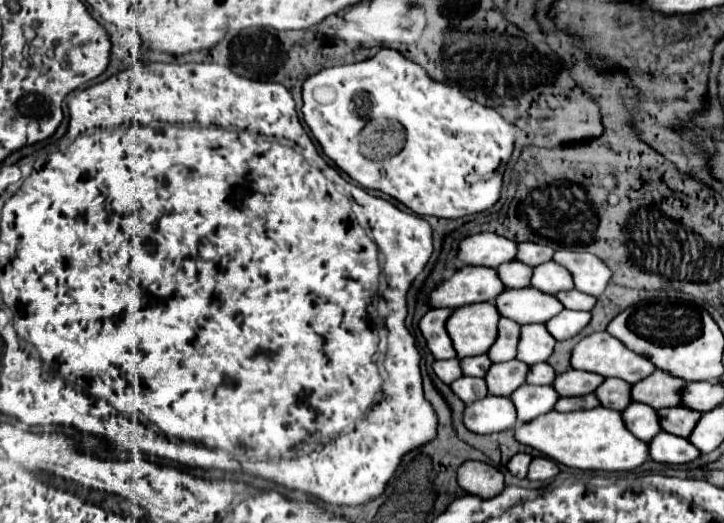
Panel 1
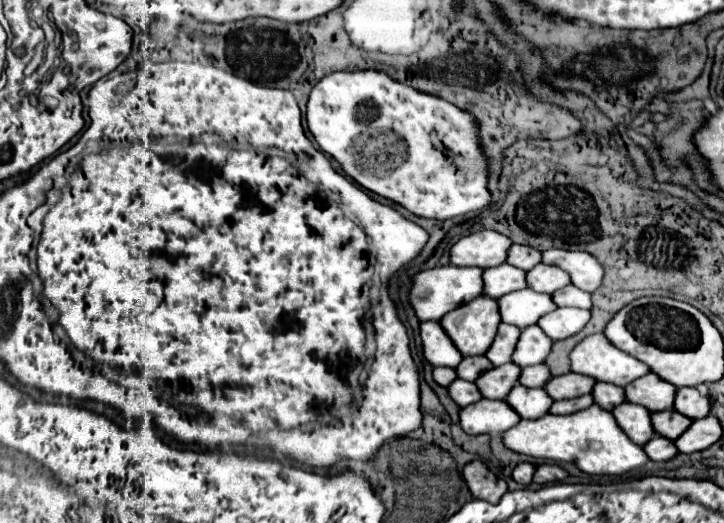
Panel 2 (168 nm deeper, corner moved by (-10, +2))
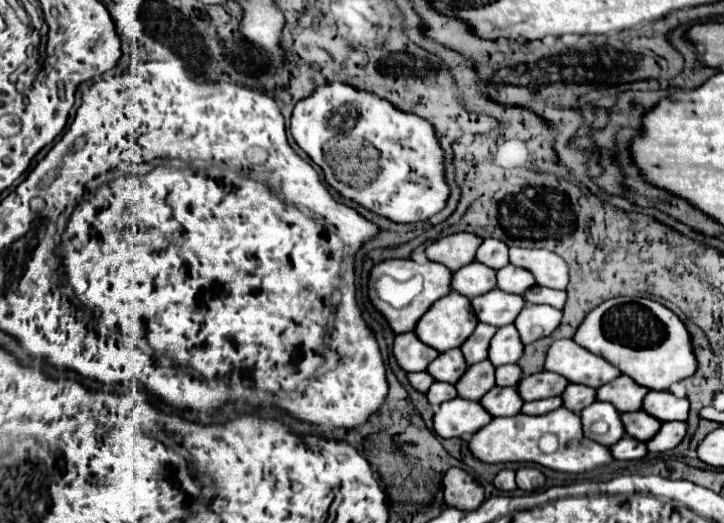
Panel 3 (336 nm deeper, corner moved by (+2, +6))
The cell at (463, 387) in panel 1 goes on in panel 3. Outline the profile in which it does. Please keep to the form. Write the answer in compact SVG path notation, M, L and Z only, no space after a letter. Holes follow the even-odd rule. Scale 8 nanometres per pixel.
M434 382L434 384L430 386L430 390L426 392L426 396L428 396L432 408L438 408L442 402L448 402L448 400L456 398L458 392L456 392L456 386L454 386L454 384L448 384L448 382Z

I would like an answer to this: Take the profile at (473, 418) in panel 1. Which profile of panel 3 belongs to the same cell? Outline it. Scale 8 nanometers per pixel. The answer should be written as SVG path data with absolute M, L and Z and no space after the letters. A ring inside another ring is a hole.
M454 398L440 406L434 414L434 430L442 438L458 438L462 434L474 434L486 424L490 424L492 416L480 402Z

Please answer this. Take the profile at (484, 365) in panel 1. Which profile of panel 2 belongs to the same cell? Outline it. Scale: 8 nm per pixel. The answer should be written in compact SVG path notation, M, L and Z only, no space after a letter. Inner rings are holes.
M468 356L468 358L462 358L462 362L456 366L456 374L462 380L476 382L478 376L482 376L490 368L492 368L492 362L488 362L486 356Z

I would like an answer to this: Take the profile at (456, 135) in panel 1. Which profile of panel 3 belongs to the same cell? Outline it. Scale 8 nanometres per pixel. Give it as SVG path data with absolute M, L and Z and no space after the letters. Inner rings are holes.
M330 82L330 84L322 84L322 86L318 86L310 96L306 96L306 98L302 98L296 106L294 106L294 112L292 112L292 122L290 122L290 132L292 132L292 136L294 136L294 140L296 140L296 144L326 172L326 180L328 180L328 184L330 186L334 186L342 196L346 196L346 198L350 198L350 200L354 200L354 202L358 202L358 204L362 204L362 206L366 206L368 210L372 210L372 212L376 212L376 214L382 214L382 216L386 216L386 218L390 218L390 220L394 220L394 222L402 222L402 224L406 224L406 222L418 222L418 220L428 220L430 216L434 216L434 214L438 214L444 206L440 206L440 202L444 200L444 196L446 196L446 192L448 192L448 198L450 198L450 186L446 184L446 166L444 166L444 162L446 162L446 154L444 154L444 148L442 148L442 144L440 144L440 138L438 138L438 134L436 134L436 130L434 130L434 124L430 122L430 120L426 120L426 118L422 118L422 116L418 116L418 114L412 114L412 112L404 112L404 110L400 110L398 106L394 106L394 104L390 104L388 100L384 100L384 98L380 98L380 96L376 96L374 92L368 92L368 90L360 90L360 88L354 88L354 86L350 86L350 84L346 84L346 82ZM412 172L416 172L418 176L422 176L424 180L422 182L412 182ZM418 202L438 202L438 206L416 206Z

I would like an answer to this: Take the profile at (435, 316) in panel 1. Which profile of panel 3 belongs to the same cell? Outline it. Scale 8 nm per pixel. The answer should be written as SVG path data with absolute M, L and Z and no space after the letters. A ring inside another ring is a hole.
M414 332L398 334L396 340L394 340L394 356L396 356L398 364L400 364L406 372L426 370L428 364L430 364L438 354L440 354L440 352L432 350L432 346L420 342Z

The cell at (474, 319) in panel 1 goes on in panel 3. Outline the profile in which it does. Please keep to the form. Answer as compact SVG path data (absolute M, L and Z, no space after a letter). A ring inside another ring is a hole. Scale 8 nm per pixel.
M450 292L438 300L418 322L416 336L438 352L460 348L474 332L478 318L470 300L458 292Z

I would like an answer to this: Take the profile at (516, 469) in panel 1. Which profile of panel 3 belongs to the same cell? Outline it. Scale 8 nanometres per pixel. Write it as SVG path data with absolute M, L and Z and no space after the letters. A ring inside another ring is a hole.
M500 470L500 474L494 478L494 486L498 490L504 490L504 492L510 492L510 490L516 490L516 472L514 470Z

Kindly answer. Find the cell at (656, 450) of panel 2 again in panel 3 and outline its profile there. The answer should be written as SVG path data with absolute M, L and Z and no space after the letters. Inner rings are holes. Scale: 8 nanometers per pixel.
M624 436L610 450L612 450L616 460L638 460L638 458L644 458L648 454L646 444L640 442L640 440L634 440L630 436Z

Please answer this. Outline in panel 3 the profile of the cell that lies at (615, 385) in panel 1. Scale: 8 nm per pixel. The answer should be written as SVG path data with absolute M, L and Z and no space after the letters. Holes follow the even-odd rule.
M568 384L562 396L564 396L564 406L574 412L582 412L586 406L596 402L596 390L584 384Z

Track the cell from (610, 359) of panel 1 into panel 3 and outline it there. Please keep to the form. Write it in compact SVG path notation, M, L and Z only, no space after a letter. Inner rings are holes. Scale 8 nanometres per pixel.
M572 338L556 340L550 346L544 368L550 372L556 372L556 374L562 374L570 382L586 384L592 388L600 388L602 384L606 384L622 374L608 360L582 348Z

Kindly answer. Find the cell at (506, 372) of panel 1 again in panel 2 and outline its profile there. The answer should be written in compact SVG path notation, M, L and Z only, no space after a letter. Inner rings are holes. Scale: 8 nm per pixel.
M508 362L508 364L502 364L498 368L484 372L484 376L476 380L482 398L504 400L506 394L512 390L512 386L518 382L520 370L522 370L520 366L516 366L514 362Z

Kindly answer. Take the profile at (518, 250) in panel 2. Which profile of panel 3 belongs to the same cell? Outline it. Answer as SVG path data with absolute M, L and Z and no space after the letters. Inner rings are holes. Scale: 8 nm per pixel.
M486 238L480 246L480 250L476 252L476 260L494 268L494 270L500 270L504 268L508 262L508 246L500 240L494 240L494 238Z

